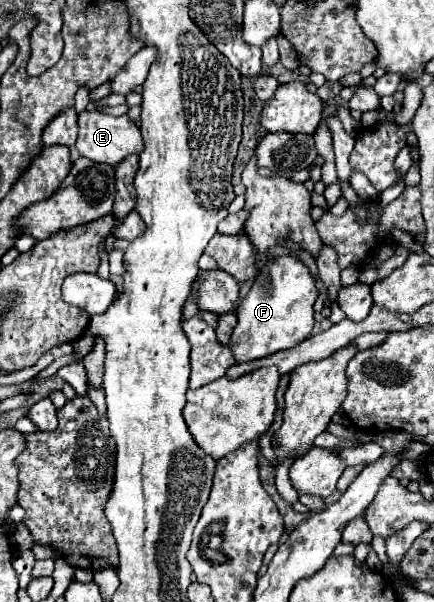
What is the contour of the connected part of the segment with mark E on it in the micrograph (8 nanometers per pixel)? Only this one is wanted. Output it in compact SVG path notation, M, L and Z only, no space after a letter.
M82 111L78 115L78 141L76 141L76 149L78 149L78 153L82 157L92 159L94 163L104 163L104 165L116 167L126 157L140 155L144 145L142 145L140 129L126 115L112 117L112 115L102 115L98 111Z

